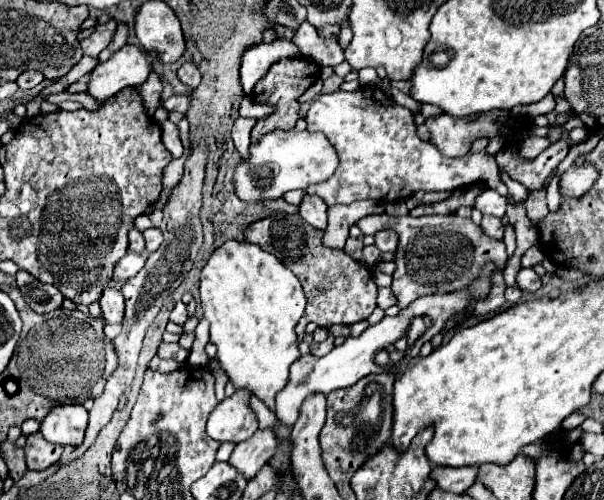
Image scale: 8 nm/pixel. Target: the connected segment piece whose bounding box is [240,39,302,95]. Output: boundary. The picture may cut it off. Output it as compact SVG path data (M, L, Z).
M274 39L272 43L256 43L246 47L246 51L242 53L240 59L240 83L246 95L252 93L252 87L258 83L258 79L262 79L268 71L268 67L272 67L272 63L280 61L280 59L294 59L294 57L302 57L298 47L290 41L284 39Z

